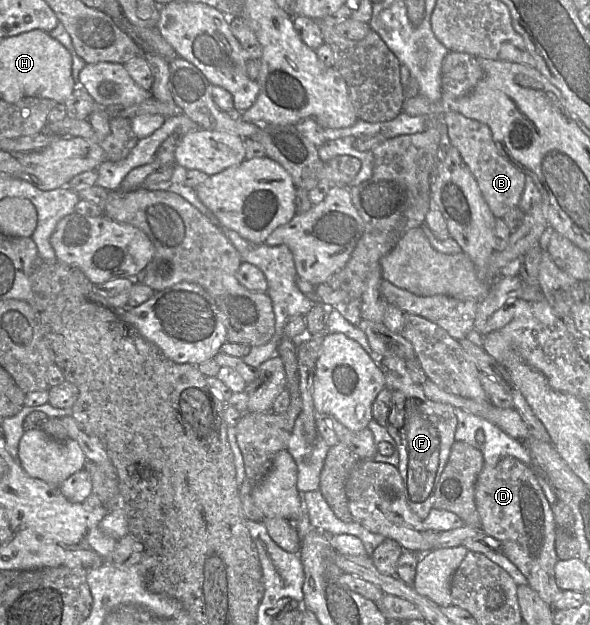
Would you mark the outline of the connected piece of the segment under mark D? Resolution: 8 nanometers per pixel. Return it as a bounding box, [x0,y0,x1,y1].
[475,456,562,606]

